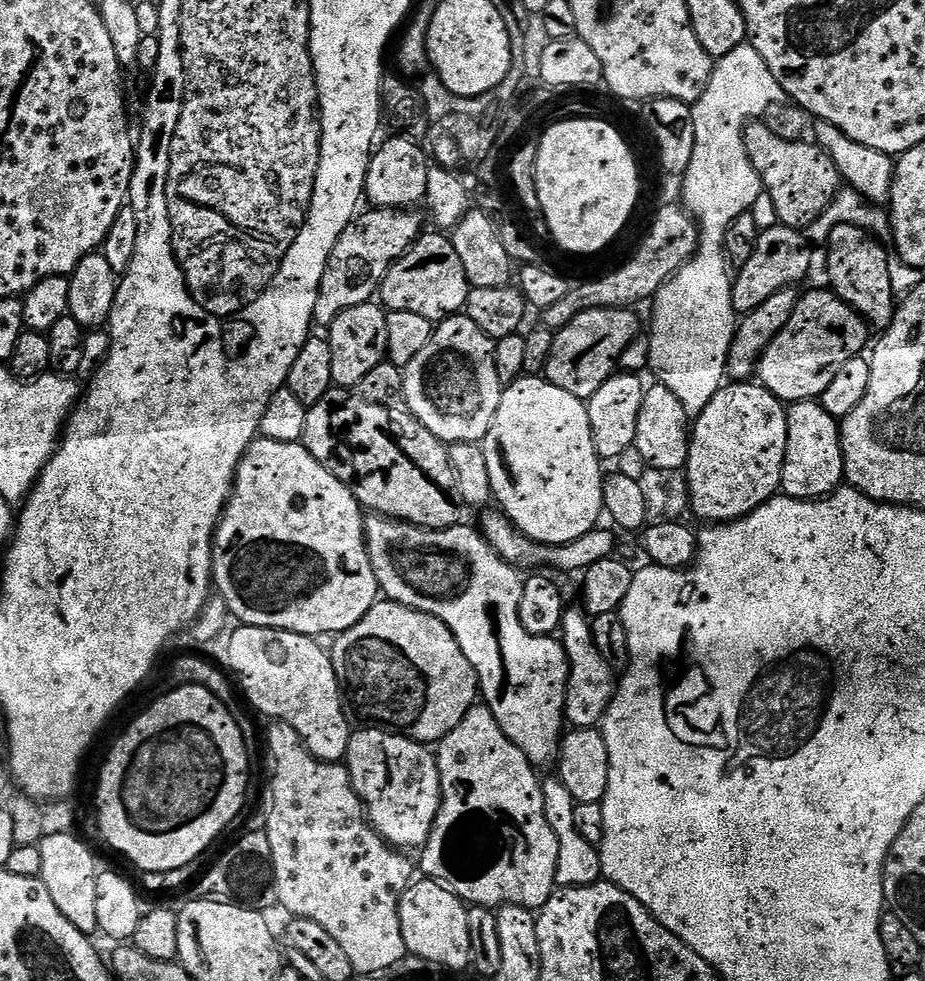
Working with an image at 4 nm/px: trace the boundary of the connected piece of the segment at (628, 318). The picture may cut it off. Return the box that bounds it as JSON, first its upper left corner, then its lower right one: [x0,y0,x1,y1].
[543,308,642,402]

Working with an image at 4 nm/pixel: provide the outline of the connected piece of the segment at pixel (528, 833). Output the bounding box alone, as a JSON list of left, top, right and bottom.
[419,706,559,910]

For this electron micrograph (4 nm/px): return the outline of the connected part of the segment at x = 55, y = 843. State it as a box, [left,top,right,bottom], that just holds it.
[38,830,98,934]

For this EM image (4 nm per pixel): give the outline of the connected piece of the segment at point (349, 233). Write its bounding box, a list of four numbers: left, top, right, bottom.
[312,207,422,326]

